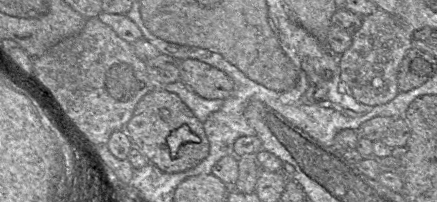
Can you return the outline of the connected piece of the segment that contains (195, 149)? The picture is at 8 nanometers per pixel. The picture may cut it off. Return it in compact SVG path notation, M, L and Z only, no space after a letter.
M155 87L137 103L124 129L132 144L149 161L166 173L184 172L197 166L210 150L204 125L181 98L163 87Z

